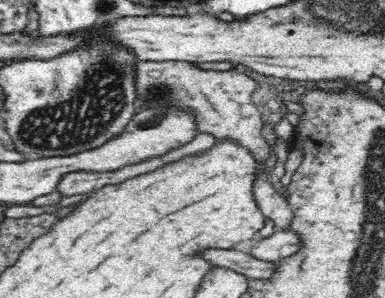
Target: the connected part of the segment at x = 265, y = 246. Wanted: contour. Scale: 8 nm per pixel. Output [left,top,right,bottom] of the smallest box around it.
[250,229,302,263]

